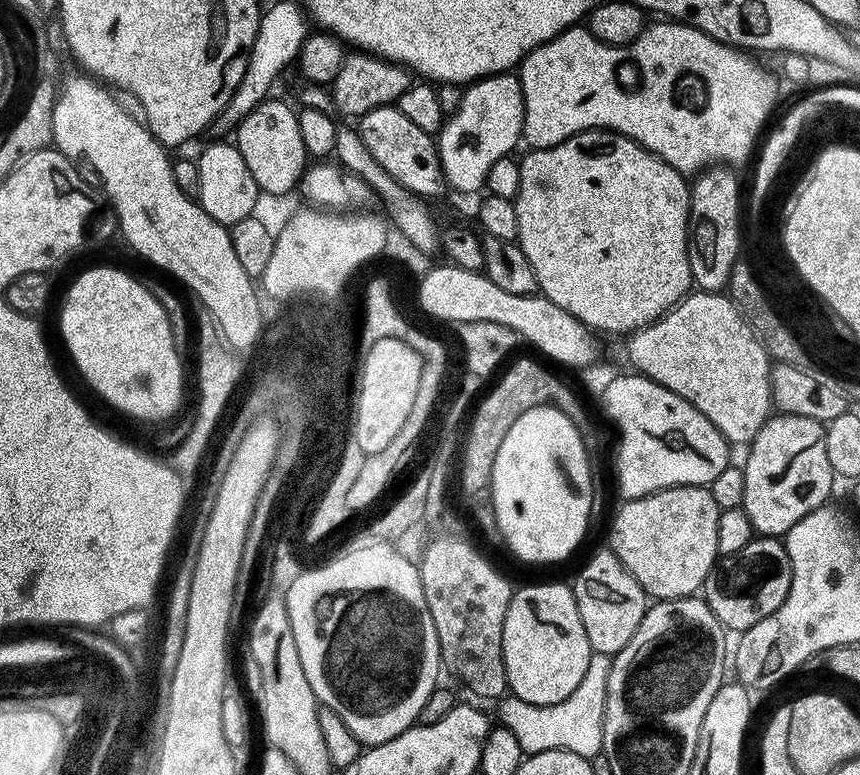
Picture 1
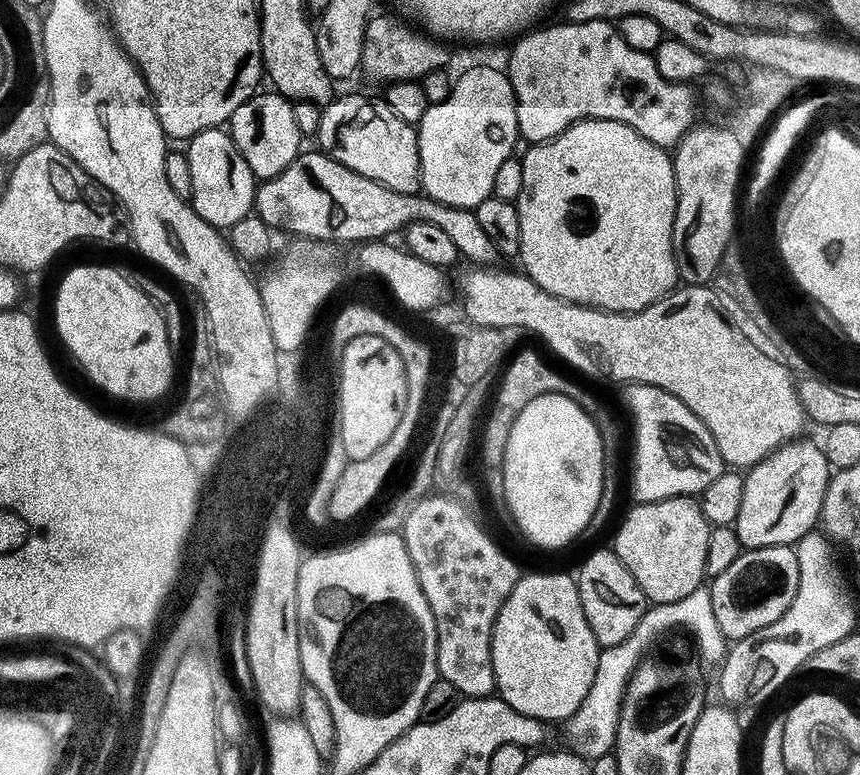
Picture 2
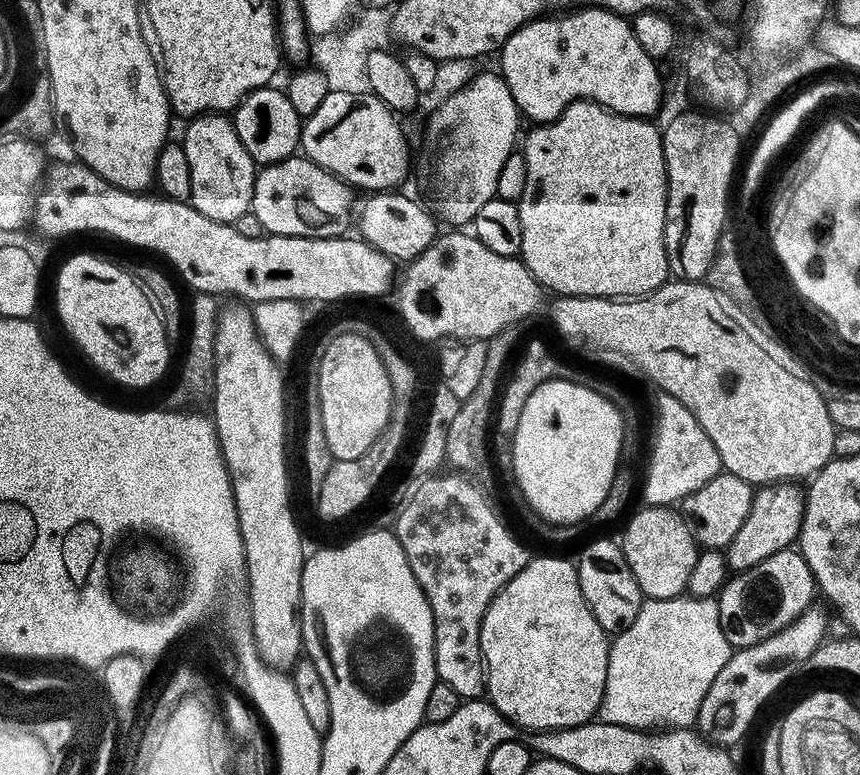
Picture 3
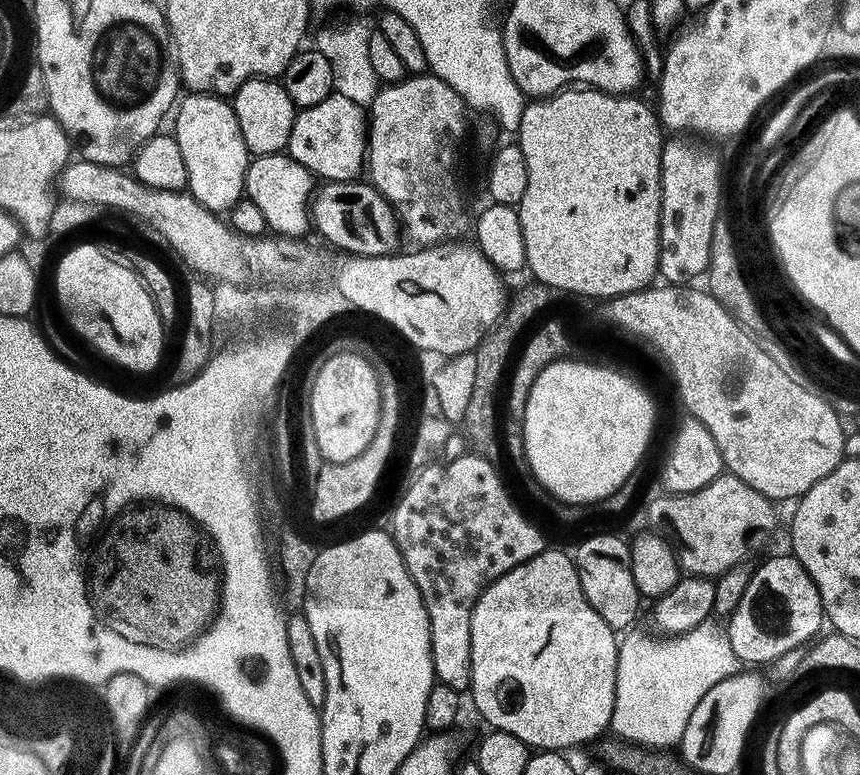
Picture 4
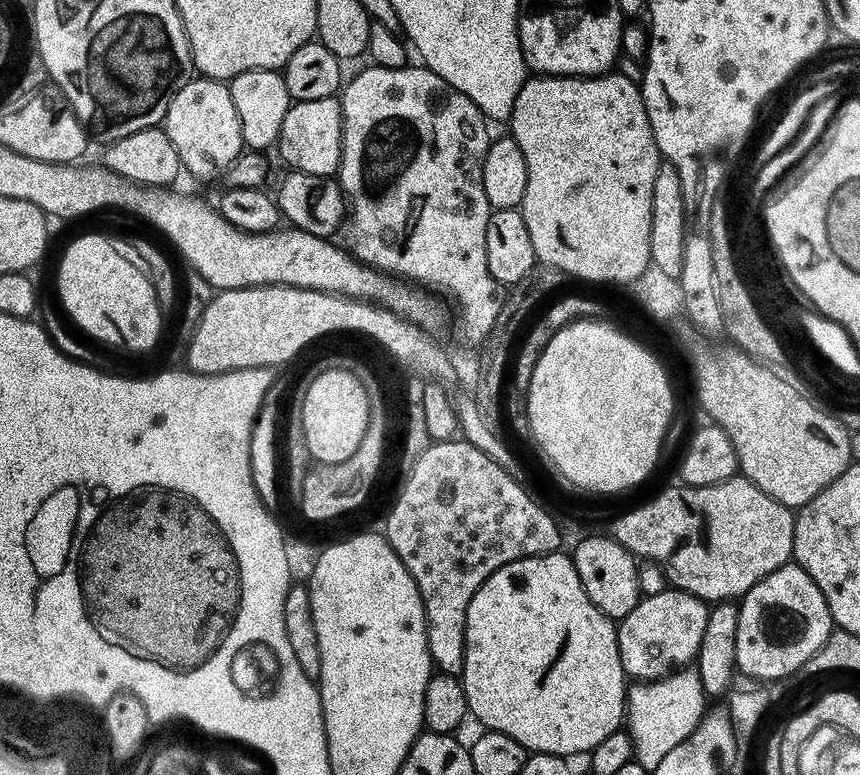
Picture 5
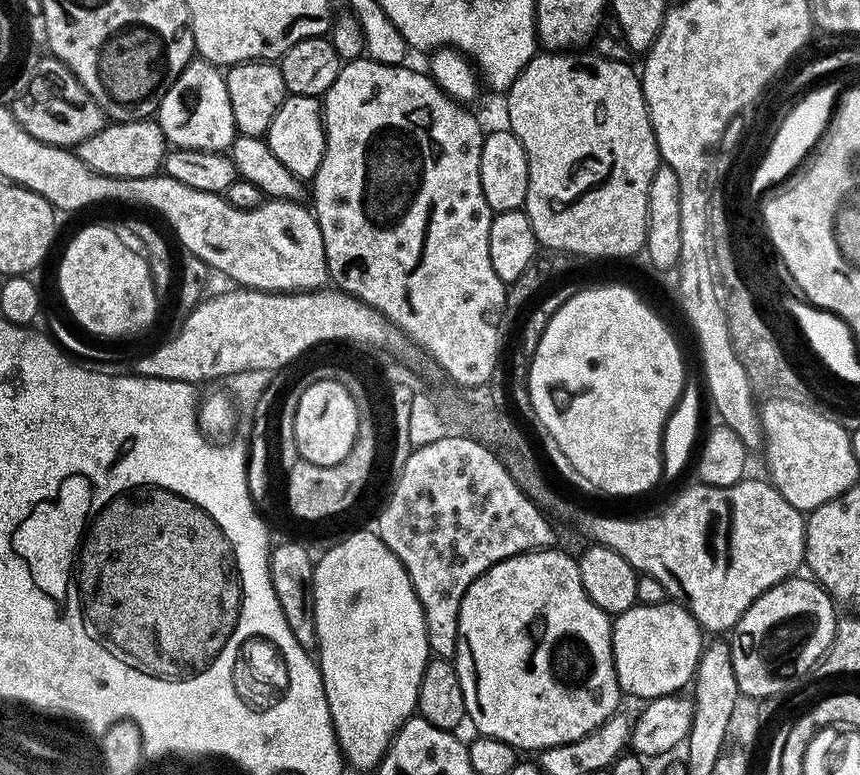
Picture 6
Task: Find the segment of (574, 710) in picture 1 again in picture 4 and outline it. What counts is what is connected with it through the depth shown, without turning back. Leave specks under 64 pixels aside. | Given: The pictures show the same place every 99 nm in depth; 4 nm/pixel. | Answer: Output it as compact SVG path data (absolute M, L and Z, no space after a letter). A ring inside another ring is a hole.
M706 619L688 632L665 636L654 634L653 637L634 628L621 637L616 653L614 712L609 724L615 737L649 750L666 750L680 742L695 706L707 690L728 676L736 675L742 668L742 661L730 646L727 631L714 622L718 623Z

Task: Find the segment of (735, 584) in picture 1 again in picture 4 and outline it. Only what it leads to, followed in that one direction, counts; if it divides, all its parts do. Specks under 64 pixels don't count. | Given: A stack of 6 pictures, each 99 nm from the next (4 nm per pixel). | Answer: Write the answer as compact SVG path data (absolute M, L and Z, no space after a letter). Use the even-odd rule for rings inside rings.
M785 554L785 556L770 557L761 568L757 567L753 571L746 586L746 594L742 594L742 602L738 602L732 615L727 617L726 631L730 646L734 648L734 654L740 661L748 666L756 666L752 664L765 666L783 656L786 650L793 650L799 644L807 645L821 631L820 623L823 625L825 620L824 607L810 574L806 574L806 570L800 567L795 556Z

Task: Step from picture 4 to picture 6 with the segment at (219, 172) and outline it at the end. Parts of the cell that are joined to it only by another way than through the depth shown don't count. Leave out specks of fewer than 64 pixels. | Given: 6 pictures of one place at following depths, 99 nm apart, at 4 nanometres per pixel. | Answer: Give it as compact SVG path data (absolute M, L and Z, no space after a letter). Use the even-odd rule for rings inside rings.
M193 58L173 84L164 89L156 106L154 119L173 149L227 153L237 138L228 81L225 73L208 60Z

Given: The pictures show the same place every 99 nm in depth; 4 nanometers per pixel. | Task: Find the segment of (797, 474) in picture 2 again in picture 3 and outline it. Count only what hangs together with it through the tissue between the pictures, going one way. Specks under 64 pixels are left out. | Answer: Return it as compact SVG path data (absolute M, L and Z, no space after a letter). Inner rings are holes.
M796 482L765 484L753 495L750 514L746 514L742 530L734 534L726 549L728 567L733 573L750 570L750 566L758 566L758 562L791 549L797 543L806 495L805 489L800 487Z

